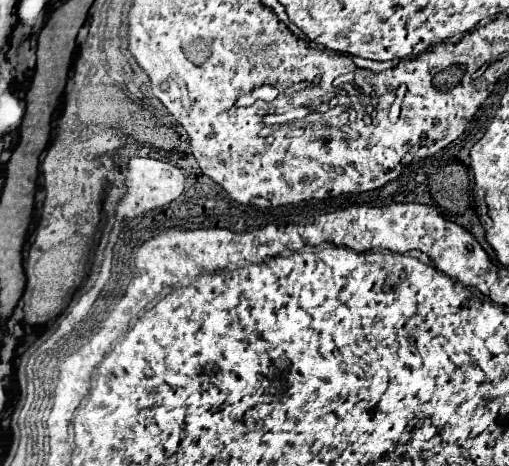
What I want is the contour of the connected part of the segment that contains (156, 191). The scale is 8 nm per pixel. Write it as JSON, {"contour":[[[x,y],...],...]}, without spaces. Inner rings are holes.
{"contour":[[[132,157],[128,161],[128,175],[124,187],[126,187],[124,195],[116,201],[116,217],[120,221],[132,219],[148,209],[156,209],[174,201],[184,191],[184,175],[180,169],[176,169],[166,161],[158,161],[150,157]]]}

